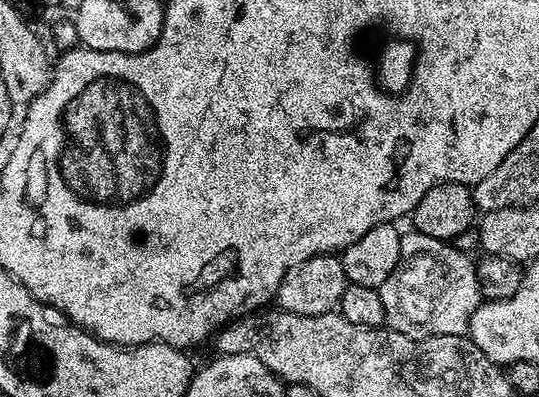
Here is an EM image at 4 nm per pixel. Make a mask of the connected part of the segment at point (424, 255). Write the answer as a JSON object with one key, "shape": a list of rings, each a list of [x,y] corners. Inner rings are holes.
{"shape":[[[416,230],[404,231],[400,240],[400,262],[391,277],[378,288],[383,302],[385,324],[408,339],[427,339],[437,335],[464,336],[469,331],[469,323],[475,310],[483,303],[481,280],[477,277],[474,257],[460,252],[456,243],[439,238],[431,238]]]}

